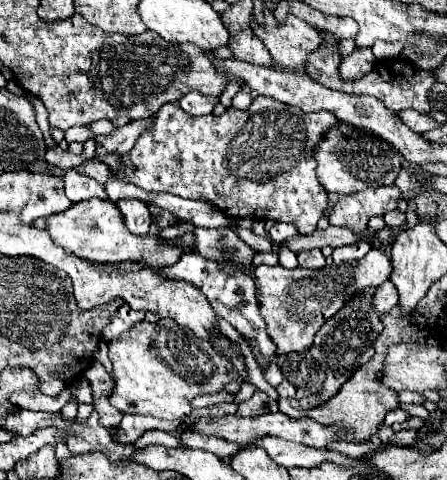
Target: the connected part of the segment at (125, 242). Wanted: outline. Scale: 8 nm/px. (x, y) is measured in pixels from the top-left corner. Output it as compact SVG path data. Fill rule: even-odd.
M99 197L79 201L75 205L71 205L67 211L47 217L47 233L49 233L51 241L55 245L63 247L67 253L79 255L81 259L97 261L97 263L143 259L149 267L157 269L157 267L175 263L175 259L179 259L179 255L183 255L187 251L185 247L173 245L173 241L161 241L159 235L157 237L131 235L123 227L123 217L121 217L121 211L117 209L117 205L109 199L99 199Z

